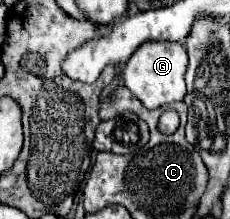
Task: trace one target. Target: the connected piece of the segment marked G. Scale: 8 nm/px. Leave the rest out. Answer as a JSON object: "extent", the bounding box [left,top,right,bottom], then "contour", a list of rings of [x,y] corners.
{"extent":[124,41,188,109],"contour":[[[144,41],[134,55],[128,59],[124,69],[124,85],[144,103],[146,109],[156,109],[182,101],[186,95],[184,73],[188,65],[188,55],[182,43],[178,41]]]}

